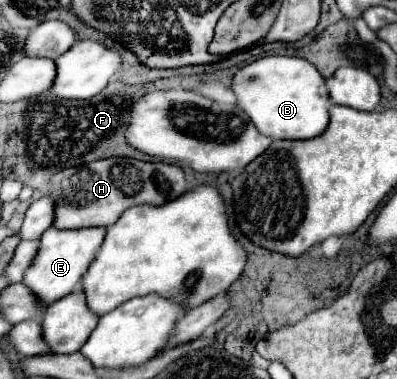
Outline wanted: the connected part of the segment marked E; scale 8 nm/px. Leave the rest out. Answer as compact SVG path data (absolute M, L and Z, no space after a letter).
M49 227L39 241L37 257L33 259L33 265L29 265L29 271L25 271L23 285L29 285L37 297L41 297L41 305L51 305L53 301L69 295L79 285L85 269L93 261L99 245L103 243L105 229L103 227L91 227L91 229L77 229L77 231L61 231L55 227Z

